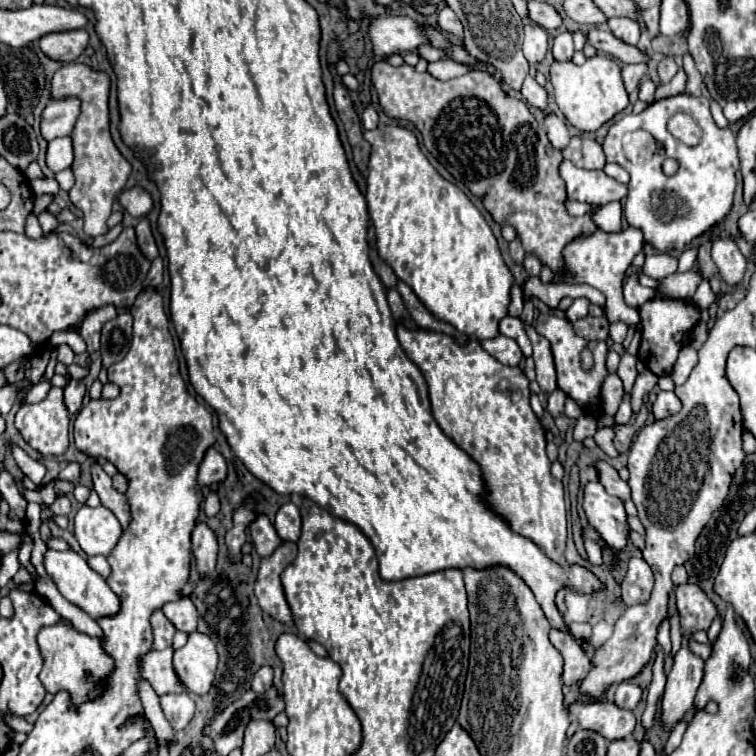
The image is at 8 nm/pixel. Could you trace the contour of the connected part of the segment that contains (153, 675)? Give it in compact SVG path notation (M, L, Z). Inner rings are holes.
M150 649L146 655L140 659L140 675L152 685L152 689L158 695L166 693L182 693L184 687L178 683L178 677L174 675L172 667L172 653L174 649Z

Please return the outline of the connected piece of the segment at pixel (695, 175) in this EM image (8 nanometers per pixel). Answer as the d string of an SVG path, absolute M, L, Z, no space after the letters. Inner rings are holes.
M680 93L680 95L650 103L640 115L634 115L634 113L624 115L610 127L602 147L610 163L618 163L630 173L624 217L632 227L638 227L646 235L646 243L650 243L656 251L662 251L662 253L684 251L684 247L692 239L696 239L698 235L702 235L704 231L708 231L728 215L734 199L734 189L736 189L734 175L738 171L738 149L736 149L732 131L716 127L710 115L710 101L706 97L692 97L692 95ZM678 111L690 113L696 119L696 123L702 127L704 135L698 147L686 147L684 143L676 141L668 133L666 123ZM636 129L648 131L658 143L658 151L650 161L632 163L624 153L622 137ZM668 157L674 157L680 161L680 169L672 177L666 177L662 173L662 161ZM654 197L660 199L658 209L654 209Z

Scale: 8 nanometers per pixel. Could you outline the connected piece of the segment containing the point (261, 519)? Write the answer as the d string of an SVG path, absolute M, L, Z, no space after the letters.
M258 513L254 517L254 521L250 523L250 535L252 535L254 549L258 551L260 557L270 555L282 543L282 539L278 537L274 525L270 523L270 519L264 513Z

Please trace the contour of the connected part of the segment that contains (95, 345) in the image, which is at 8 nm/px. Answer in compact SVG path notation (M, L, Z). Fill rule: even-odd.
M106 305L106 307L100 307L98 311L90 313L90 315L82 321L78 333L80 333L82 339L86 341L88 353L94 353L94 351L100 349L100 331L102 331L104 323L110 321L110 319L116 319L116 315L118 315L118 313L116 313L116 307L114 307L114 305Z

